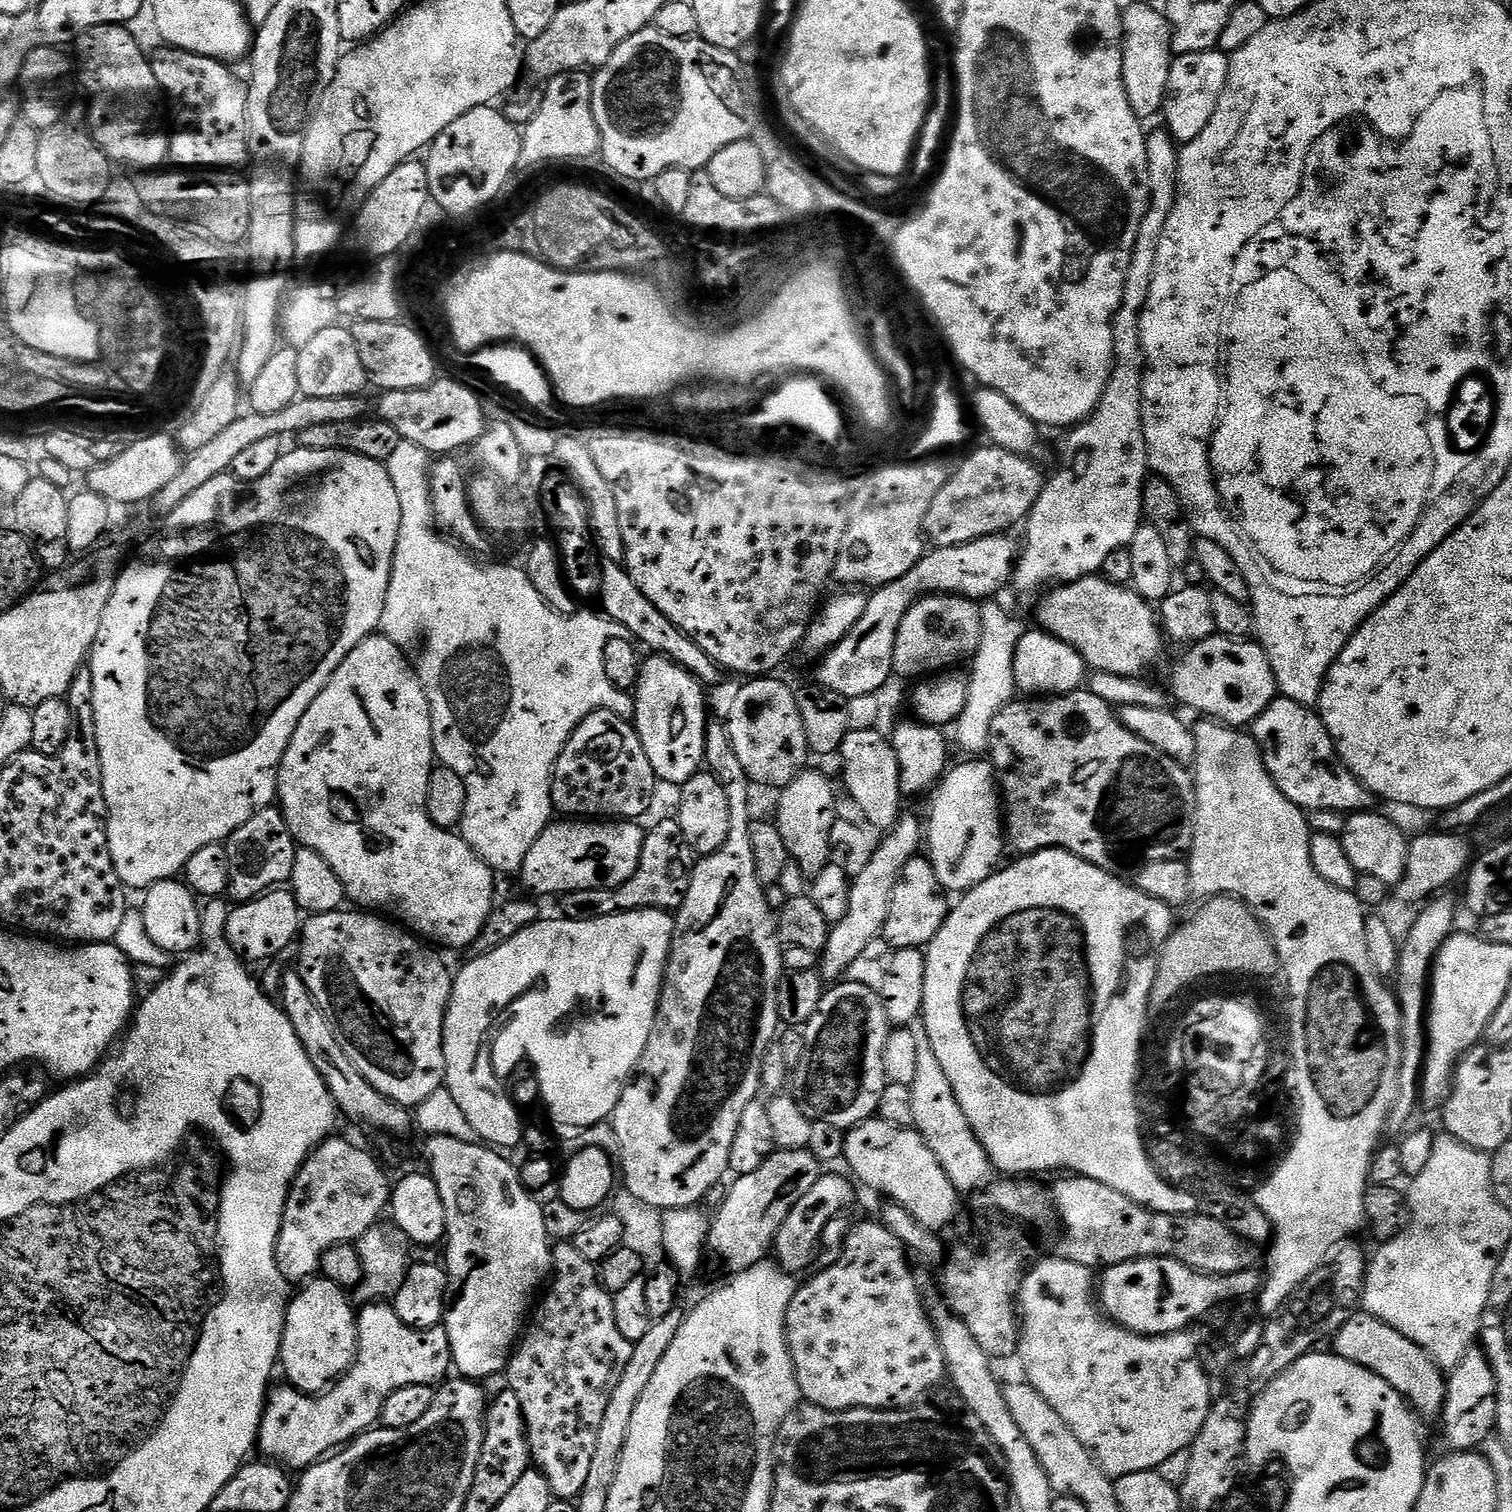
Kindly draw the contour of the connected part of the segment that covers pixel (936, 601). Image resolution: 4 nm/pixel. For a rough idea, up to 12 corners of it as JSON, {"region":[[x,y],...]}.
{"region":[[933,594],[895,634],[893,673],[922,678],[974,657],[981,605]]}

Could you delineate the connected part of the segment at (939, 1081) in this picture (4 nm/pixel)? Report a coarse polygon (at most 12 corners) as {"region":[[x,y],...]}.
{"region":[[924,1020],[911,1086],[914,1127],[961,1193],[994,1169],[950,1090]]}

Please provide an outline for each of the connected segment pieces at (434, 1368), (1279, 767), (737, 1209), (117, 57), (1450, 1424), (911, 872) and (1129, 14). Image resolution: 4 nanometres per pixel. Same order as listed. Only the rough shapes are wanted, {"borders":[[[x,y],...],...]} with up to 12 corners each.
{"borders":[[[363,1305],[327,1390],[269,1391],[259,1451],[309,1468],[453,1367],[444,1327]],[[1277,695],[1250,725],[1305,813],[1373,807],[1319,711]],[[806,1147],[735,1177],[706,1237],[732,1274],[767,1261],[818,1182]],[[123,24],[79,33],[86,119],[109,161],[169,159],[152,61]],[[1473,1346],[1447,1373],[1444,1440],[1479,1449],[1496,1432],[1496,1375]],[[931,860],[906,862],[883,939],[927,949],[950,915]],[[1123,9],[1122,78],[1142,122],[1159,117],[1174,59],[1163,11]]]}

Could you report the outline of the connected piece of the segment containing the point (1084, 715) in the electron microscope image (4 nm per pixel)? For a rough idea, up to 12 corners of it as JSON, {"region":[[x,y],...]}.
{"region":[[1091,690],[990,726],[1006,840],[1191,853],[1193,773]]}

